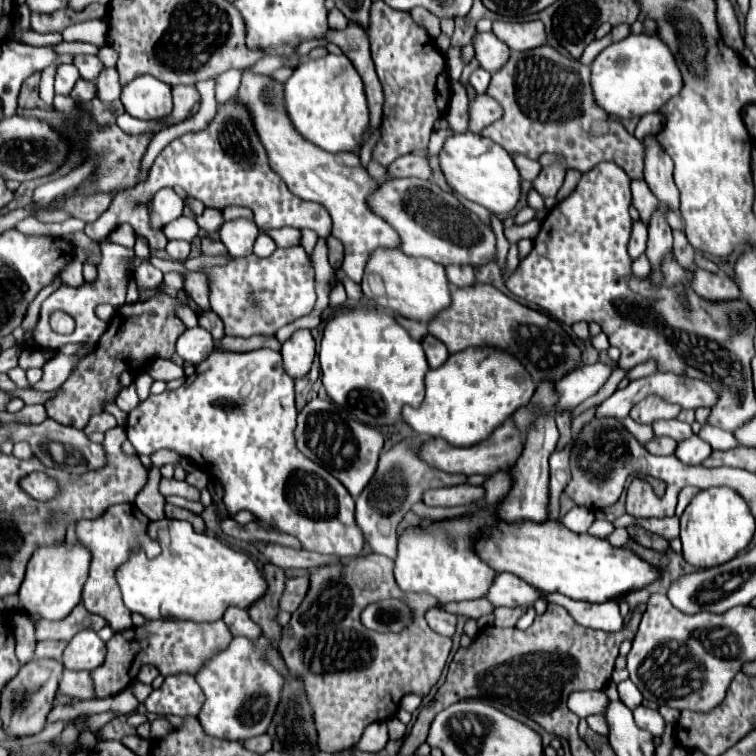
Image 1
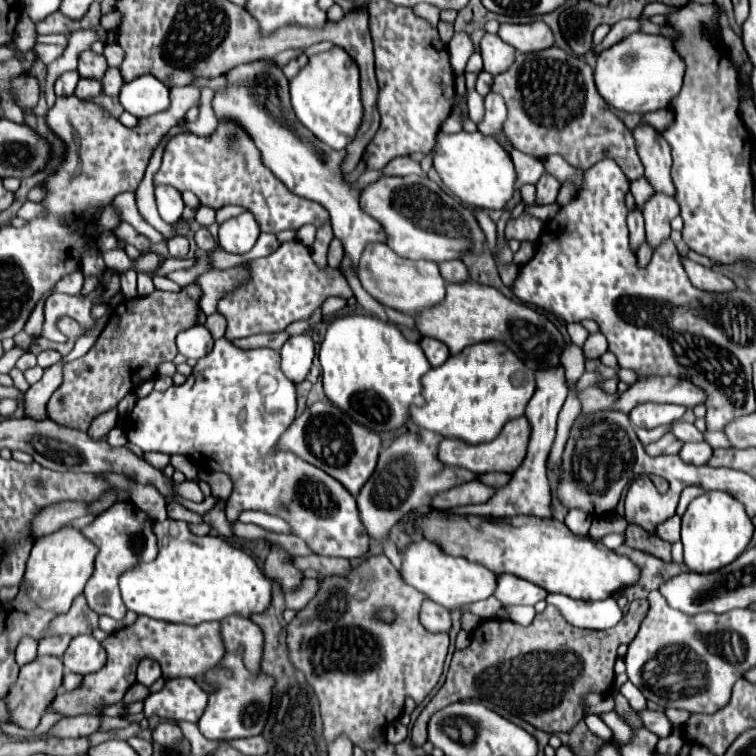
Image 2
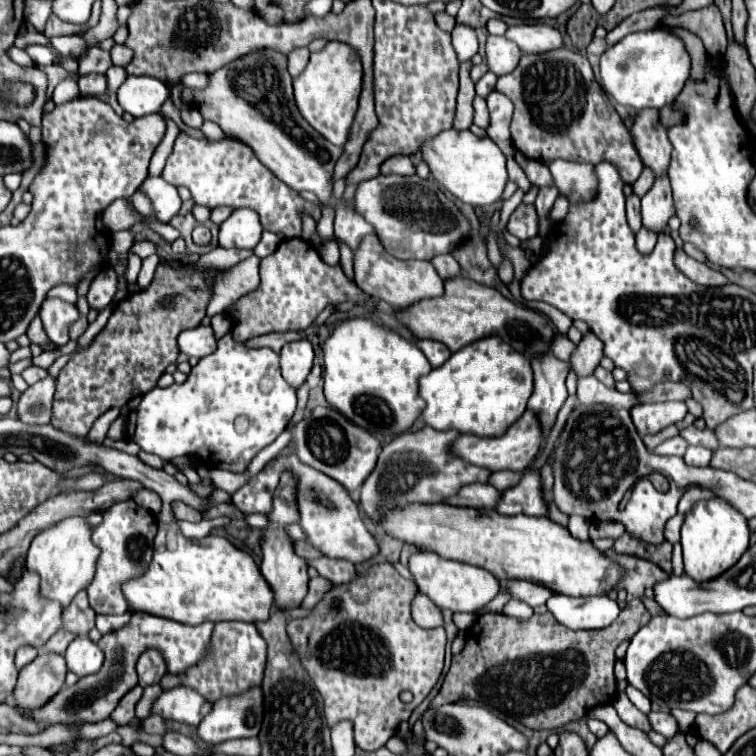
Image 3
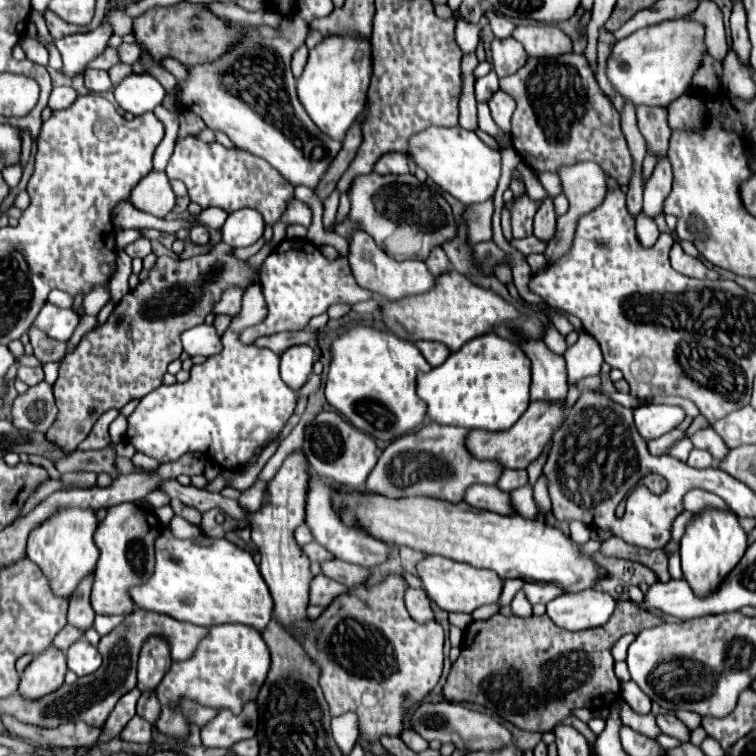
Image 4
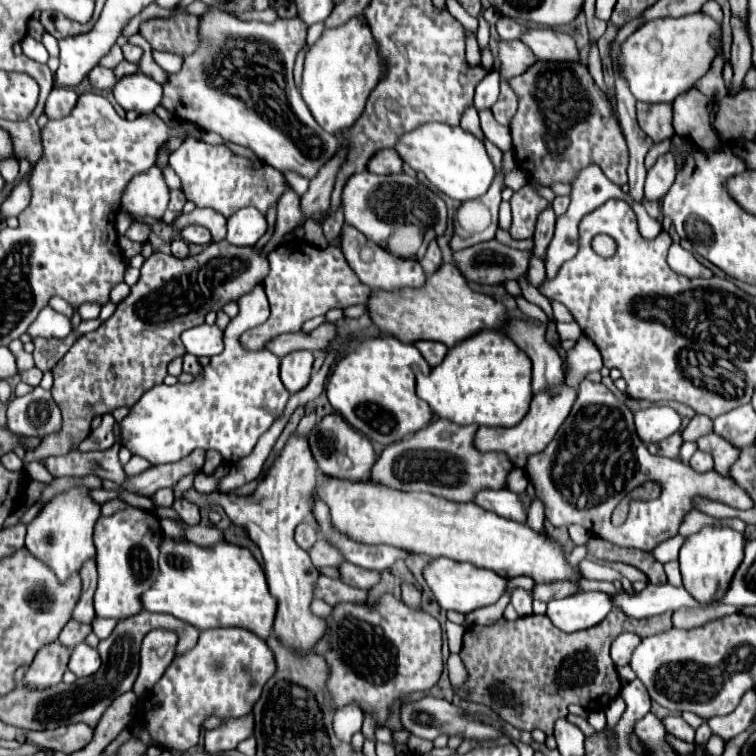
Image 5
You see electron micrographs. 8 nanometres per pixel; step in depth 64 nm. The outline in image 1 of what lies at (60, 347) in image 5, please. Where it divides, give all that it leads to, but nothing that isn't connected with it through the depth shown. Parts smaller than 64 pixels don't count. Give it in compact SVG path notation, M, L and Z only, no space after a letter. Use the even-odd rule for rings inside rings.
M56 276L54 282L48 284L44 290L40 290L40 294L30 302L30 306L28 306L28 310L26 310L26 316L24 316L24 320L22 320L22 328L24 328L24 330L30 330L30 328L36 324L38 312L40 312L40 304L42 304L58 286L60 286L60 276Z

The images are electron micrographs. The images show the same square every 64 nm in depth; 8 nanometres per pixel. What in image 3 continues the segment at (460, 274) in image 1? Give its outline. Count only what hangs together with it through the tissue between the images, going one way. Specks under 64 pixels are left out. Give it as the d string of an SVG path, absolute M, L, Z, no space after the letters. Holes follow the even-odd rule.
M446 254L446 256L436 256L436 258L432 260L432 264L434 264L436 272L438 272L444 280L450 280L450 278L454 278L454 276L460 276L460 264L458 264L456 258L450 256L450 254Z

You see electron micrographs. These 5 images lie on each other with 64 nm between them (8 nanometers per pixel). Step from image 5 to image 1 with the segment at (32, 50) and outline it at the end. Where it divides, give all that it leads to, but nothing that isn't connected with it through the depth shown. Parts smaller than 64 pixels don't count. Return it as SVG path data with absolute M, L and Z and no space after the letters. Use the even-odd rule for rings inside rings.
M60 42L58 44L58 48L56 48L58 52L62 52L62 54L91 54L97 55L99 48L94 46L93 44L86 42Z

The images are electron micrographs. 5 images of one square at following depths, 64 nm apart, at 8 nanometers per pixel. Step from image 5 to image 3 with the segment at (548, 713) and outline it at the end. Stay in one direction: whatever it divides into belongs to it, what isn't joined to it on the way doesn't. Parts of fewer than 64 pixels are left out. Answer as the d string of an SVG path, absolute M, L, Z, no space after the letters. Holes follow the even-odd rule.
M628 602L610 628L602 630L568 630L560 626L552 612L534 614L530 620L522 622L504 614L482 614L476 624L466 632L466 646L460 654L452 656L452 666L444 678L438 696L430 702L430 708L442 704L474 700L498 714L516 718L532 730L558 730L574 720L584 718L594 706L612 704L616 698L616 678L614 678L614 652L618 644L630 640L644 622L648 624L650 612L642 602Z

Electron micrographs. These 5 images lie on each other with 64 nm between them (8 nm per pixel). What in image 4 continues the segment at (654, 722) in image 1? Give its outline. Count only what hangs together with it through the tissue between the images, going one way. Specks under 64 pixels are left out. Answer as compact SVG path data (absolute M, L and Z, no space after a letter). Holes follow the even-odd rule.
M674 712L658 714L658 716L656 716L656 724L658 724L658 728L660 728L664 734L668 734L668 736L672 736L672 738L678 738L680 742L688 742L688 738L690 738L690 730L674 716Z

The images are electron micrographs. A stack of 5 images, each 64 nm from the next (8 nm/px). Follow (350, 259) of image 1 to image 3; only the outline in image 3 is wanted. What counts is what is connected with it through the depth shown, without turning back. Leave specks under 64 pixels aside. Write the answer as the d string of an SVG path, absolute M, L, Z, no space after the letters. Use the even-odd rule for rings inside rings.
M260 50L256 54L248 54L248 58L244 56L226 64L210 76L210 86L206 90L194 90L194 106L206 120L216 122L226 134L236 136L244 144L252 146L260 162L292 190L312 192L318 196L320 204L334 208L334 234L352 250L358 248L364 236L376 234L372 224L368 224L356 212L354 202L334 198L332 172L342 148L324 142L324 138L300 116L294 104L292 78L286 70L284 54L274 50Z

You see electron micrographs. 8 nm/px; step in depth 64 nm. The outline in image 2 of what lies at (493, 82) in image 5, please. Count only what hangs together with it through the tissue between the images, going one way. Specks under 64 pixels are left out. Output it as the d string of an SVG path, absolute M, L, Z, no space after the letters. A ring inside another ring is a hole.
M480 72L478 74L478 80L476 80L476 90L478 90L478 94L480 96L486 96L488 92L490 92L490 86L492 86L492 74L488 74L488 72Z

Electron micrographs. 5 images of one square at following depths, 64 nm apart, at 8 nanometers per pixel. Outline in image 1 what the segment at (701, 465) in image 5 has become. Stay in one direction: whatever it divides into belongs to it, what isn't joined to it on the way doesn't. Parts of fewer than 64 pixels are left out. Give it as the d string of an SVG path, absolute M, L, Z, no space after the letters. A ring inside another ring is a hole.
M694 434L692 438L678 442L678 448L674 454L684 464L702 464L712 454L712 448L708 442L704 442L700 436Z

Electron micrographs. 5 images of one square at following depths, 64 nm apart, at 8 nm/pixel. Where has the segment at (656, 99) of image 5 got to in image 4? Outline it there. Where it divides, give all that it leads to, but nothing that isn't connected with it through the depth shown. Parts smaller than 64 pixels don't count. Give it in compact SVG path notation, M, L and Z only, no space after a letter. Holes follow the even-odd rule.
M684 18L668 20L618 40L606 62L606 76L614 90L634 106L646 104L664 108L690 88L692 74L700 66L702 54L706 54L704 28Z

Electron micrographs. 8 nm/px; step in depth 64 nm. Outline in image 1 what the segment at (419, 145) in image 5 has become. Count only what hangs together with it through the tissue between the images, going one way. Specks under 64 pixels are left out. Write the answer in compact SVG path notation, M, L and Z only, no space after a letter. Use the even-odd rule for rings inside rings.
M472 132L450 136L440 150L440 168L460 196L488 208L492 214L512 214L520 202L520 172L510 154L488 138Z

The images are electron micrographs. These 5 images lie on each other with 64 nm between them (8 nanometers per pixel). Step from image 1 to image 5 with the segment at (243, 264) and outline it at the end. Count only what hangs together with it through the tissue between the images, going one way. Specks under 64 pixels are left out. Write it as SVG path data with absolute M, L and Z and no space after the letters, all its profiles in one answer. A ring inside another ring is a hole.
M296 238L282 242L274 252L270 252L268 262L270 272L264 278L264 290L270 302L270 318L262 326L246 330L240 336L240 344L246 350L262 350L264 344L276 334L298 332L306 320L326 314L330 308L348 308L352 304L364 304L372 294L372 290L356 278L342 250L336 246L316 248L306 240Z

